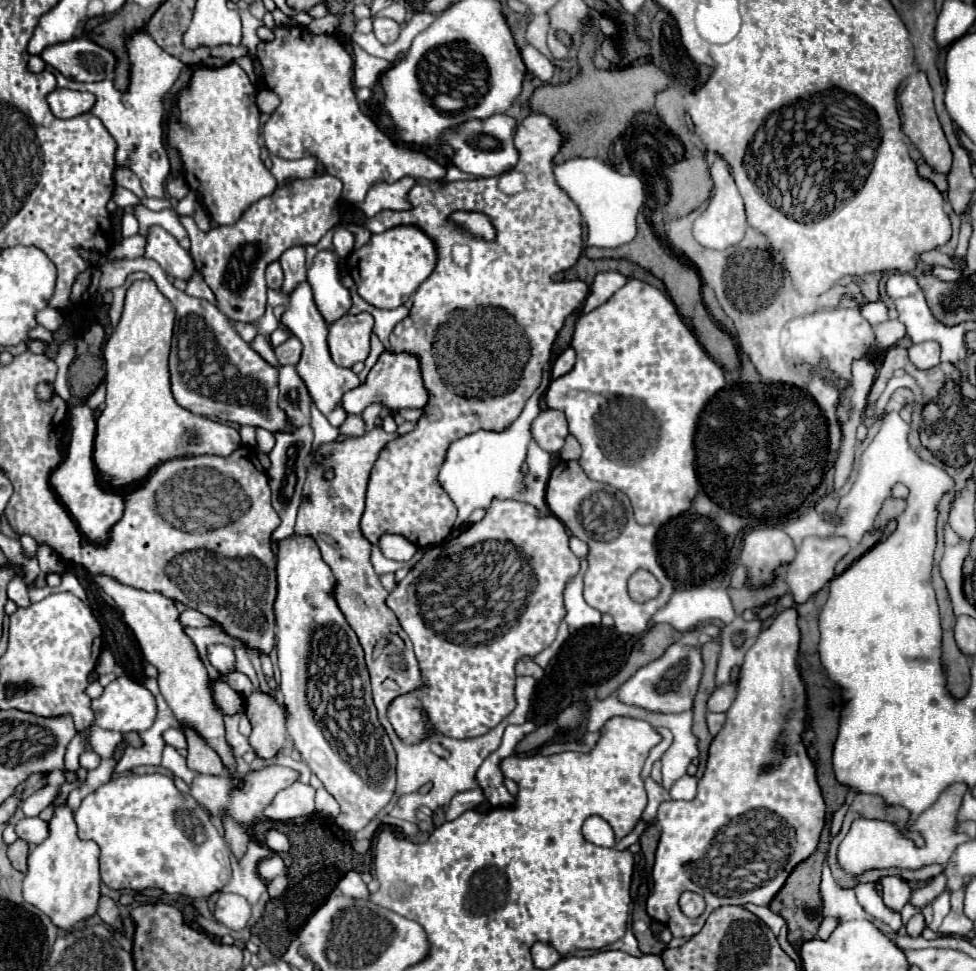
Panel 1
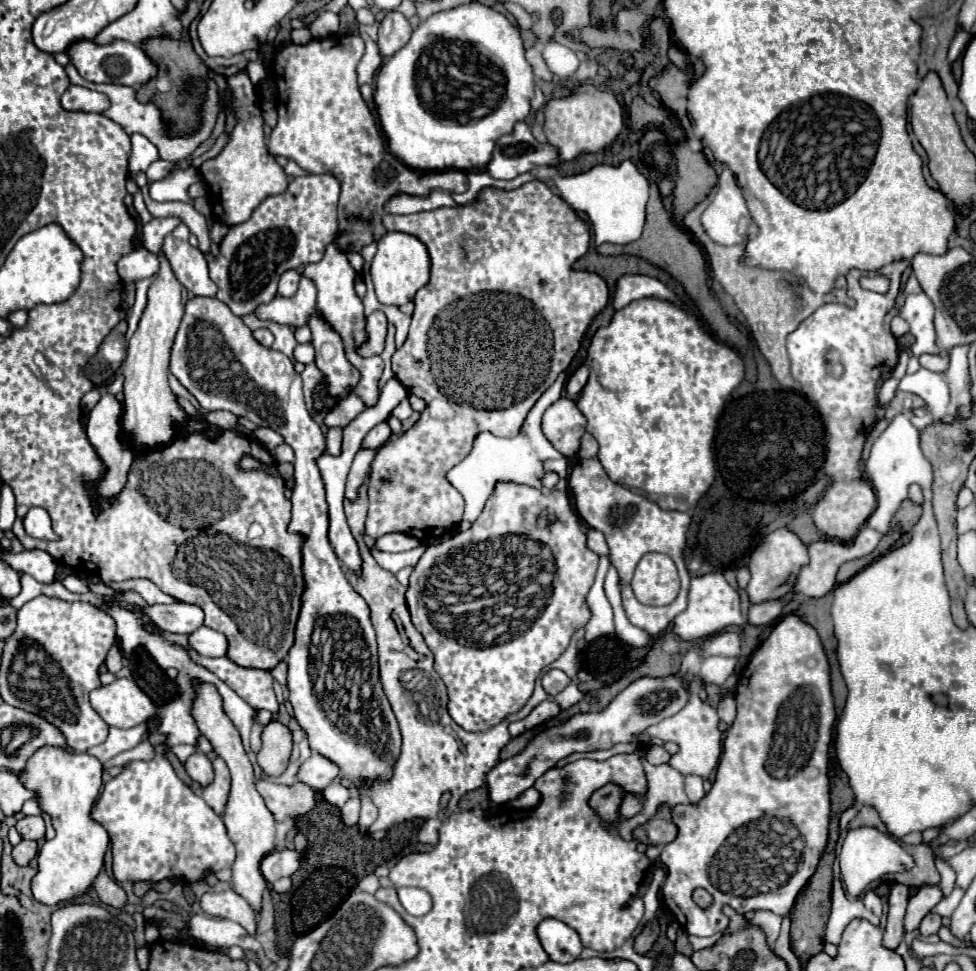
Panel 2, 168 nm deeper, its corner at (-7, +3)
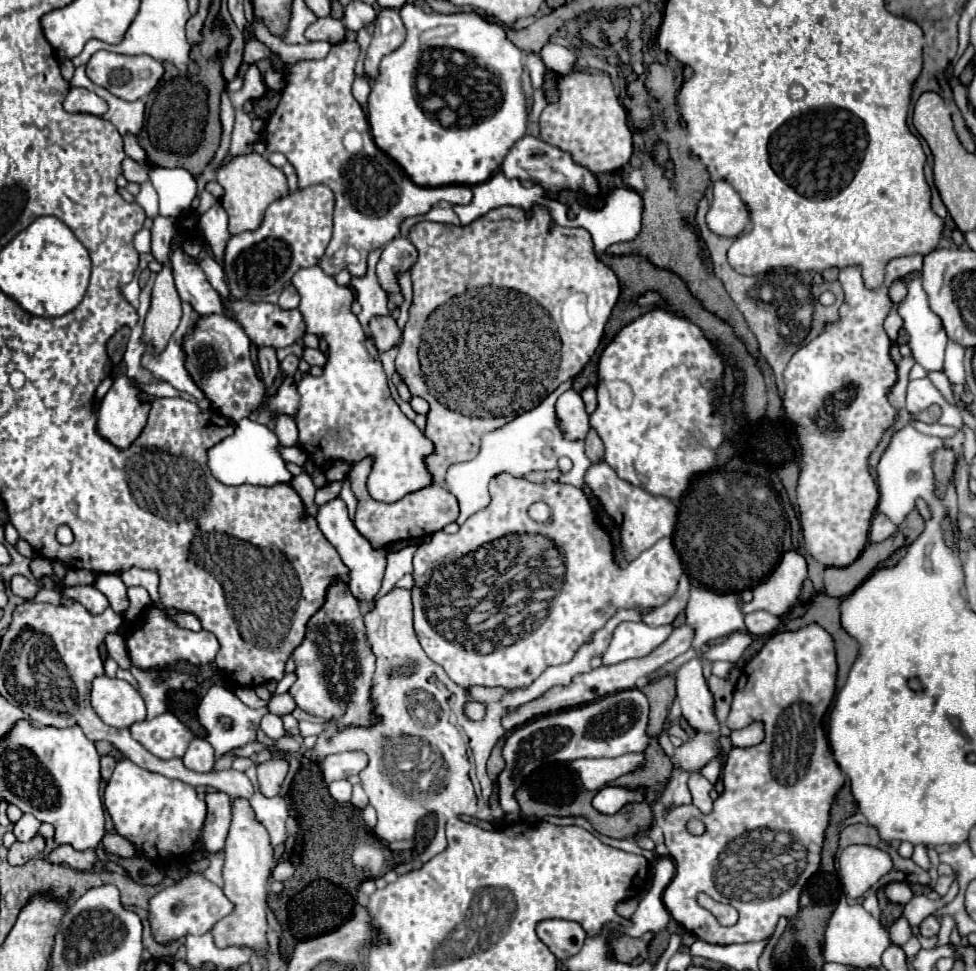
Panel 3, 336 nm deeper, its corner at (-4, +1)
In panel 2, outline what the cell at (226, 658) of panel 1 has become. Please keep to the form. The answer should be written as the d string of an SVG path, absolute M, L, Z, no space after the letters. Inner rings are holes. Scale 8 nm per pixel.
M200 627L190 635L190 645L204 657L224 657L228 651L228 639L208 627Z

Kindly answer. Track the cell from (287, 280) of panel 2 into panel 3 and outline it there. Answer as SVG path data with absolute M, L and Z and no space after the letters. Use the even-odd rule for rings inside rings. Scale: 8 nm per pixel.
M287 285L281 295L279 295L279 303L277 303L281 309L297 309L299 307L299 293L293 285Z

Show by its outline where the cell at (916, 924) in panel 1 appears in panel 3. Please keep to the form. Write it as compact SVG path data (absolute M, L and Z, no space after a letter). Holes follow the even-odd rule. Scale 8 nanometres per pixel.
M929 915L927 919L923 919L923 923L919 925L919 933L923 937L935 937L939 933L939 919L935 915Z

